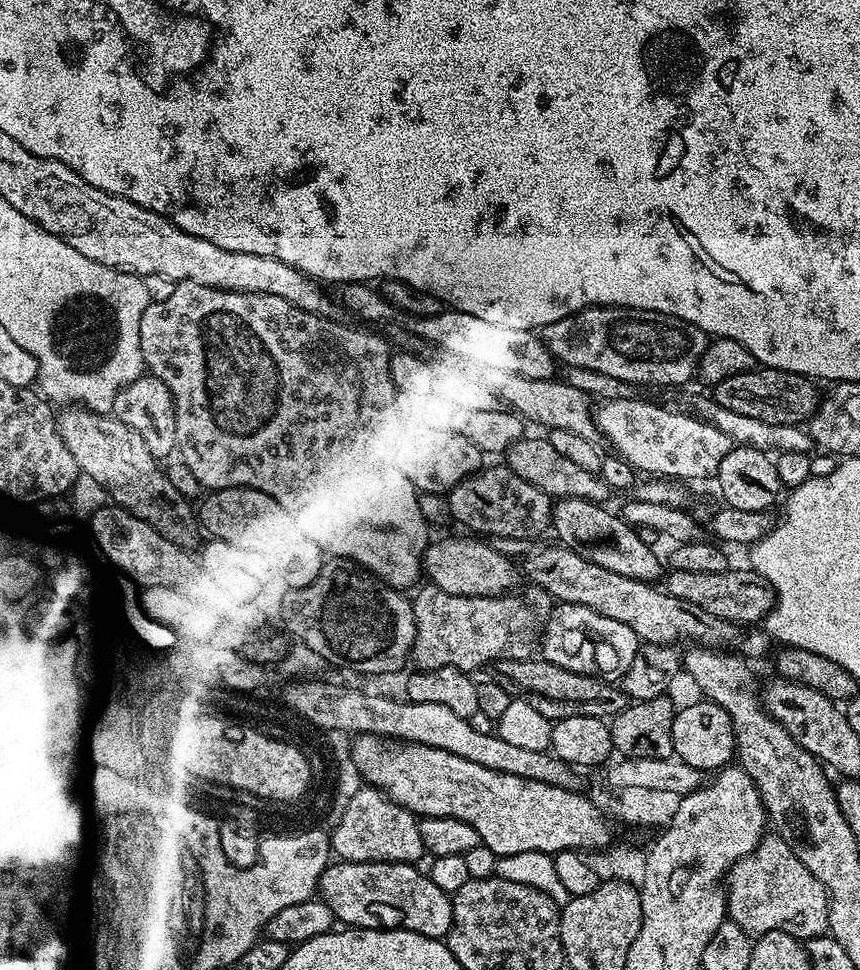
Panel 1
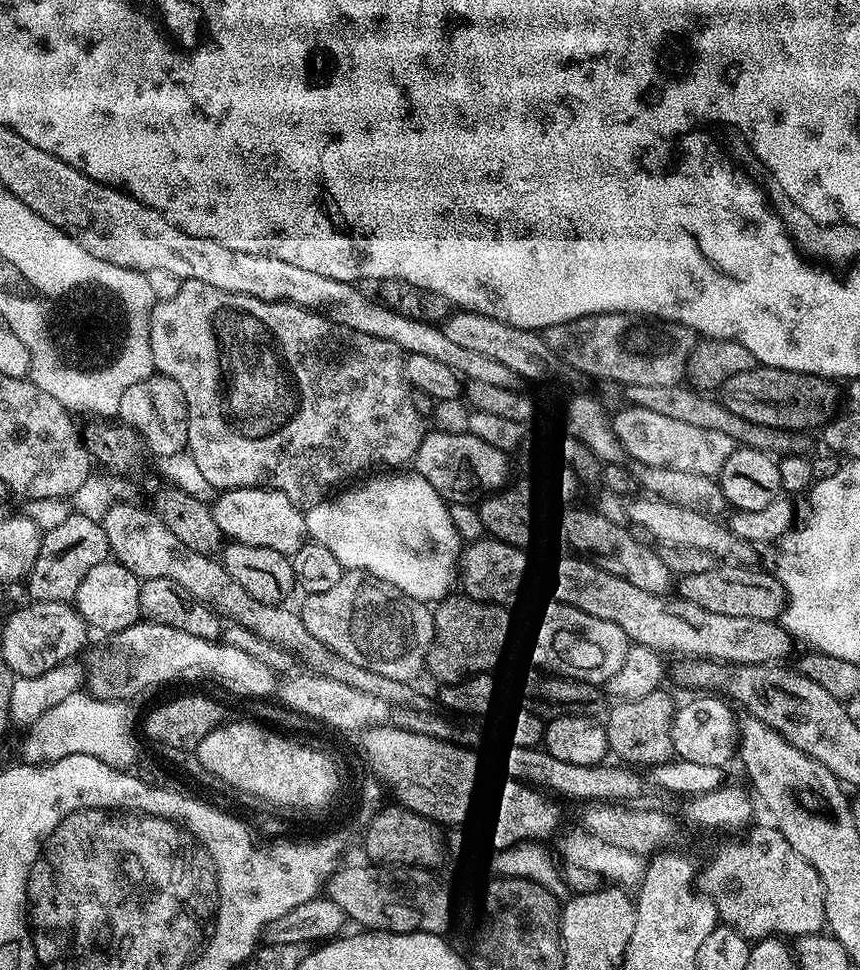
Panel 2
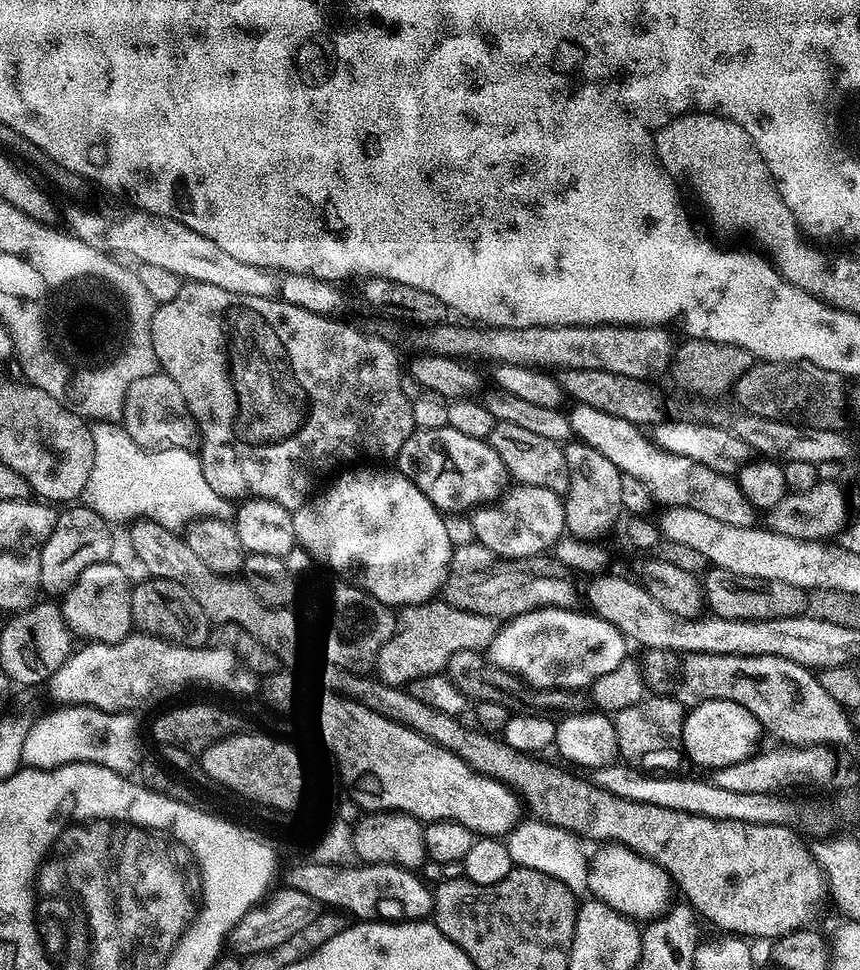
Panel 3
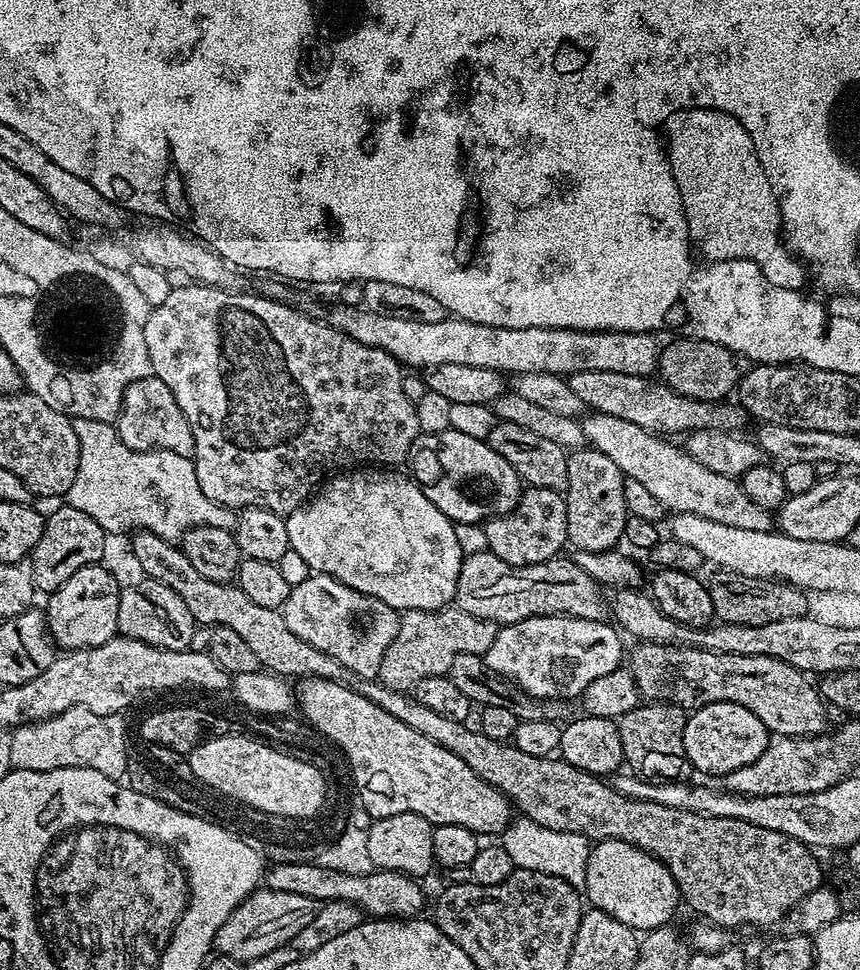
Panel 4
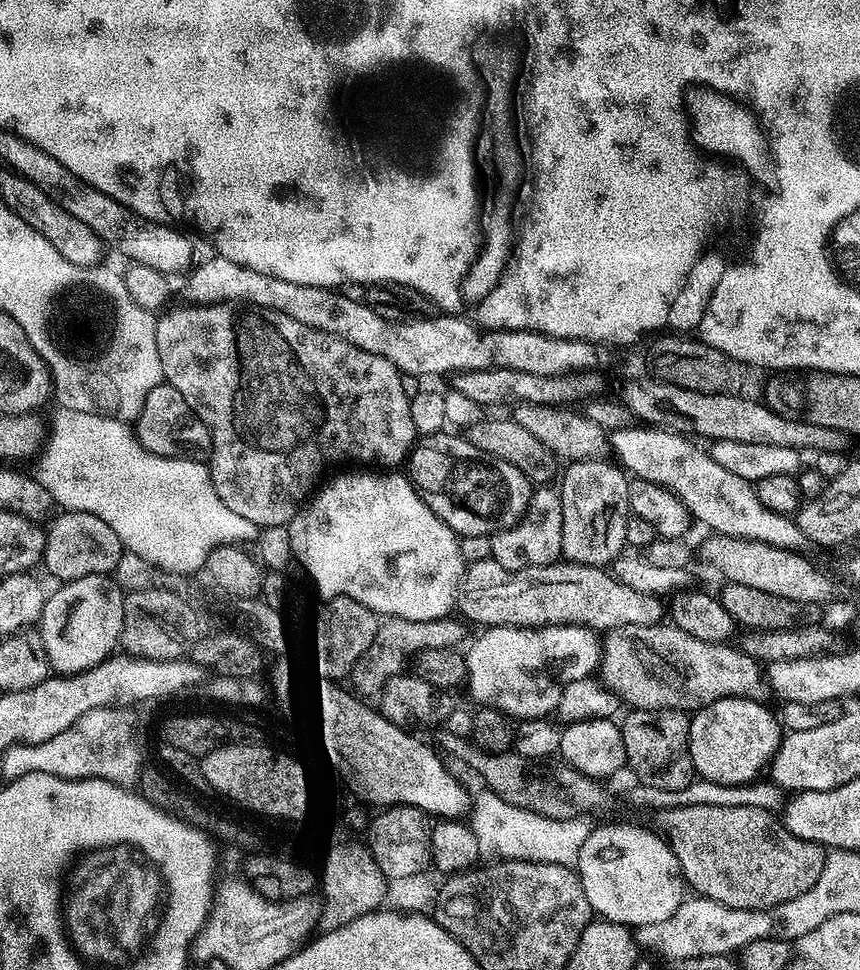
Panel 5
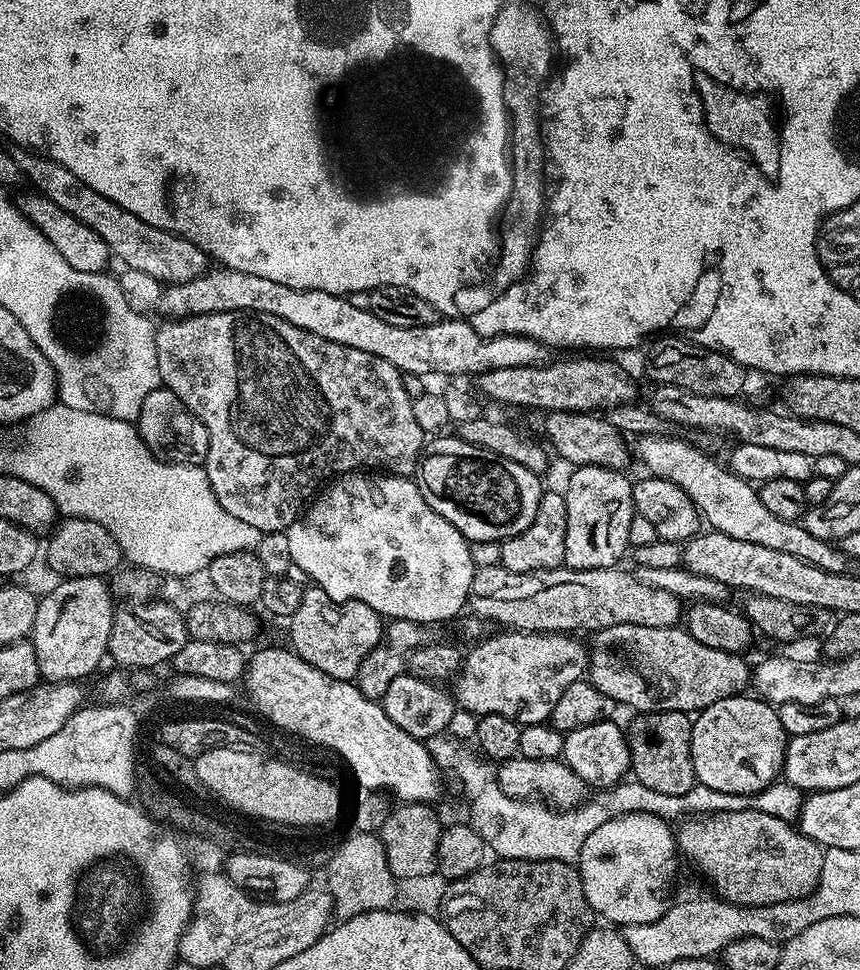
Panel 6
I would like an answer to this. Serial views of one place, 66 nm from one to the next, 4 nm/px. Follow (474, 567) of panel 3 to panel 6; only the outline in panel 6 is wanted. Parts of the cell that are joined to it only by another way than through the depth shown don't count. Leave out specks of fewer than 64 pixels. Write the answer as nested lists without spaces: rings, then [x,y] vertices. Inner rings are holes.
[[[499,566],[493,568],[477,567],[467,607],[471,615],[480,617],[485,622],[493,620],[504,624],[507,629],[517,632],[555,632],[557,634],[577,634],[585,628],[588,634],[595,634],[601,628],[633,624],[634,626],[654,626],[655,628],[675,628],[682,620],[682,601],[666,590],[646,586],[637,580],[631,571],[620,572],[619,567],[599,568],[598,570],[574,570],[558,567],[537,572],[511,572]]]

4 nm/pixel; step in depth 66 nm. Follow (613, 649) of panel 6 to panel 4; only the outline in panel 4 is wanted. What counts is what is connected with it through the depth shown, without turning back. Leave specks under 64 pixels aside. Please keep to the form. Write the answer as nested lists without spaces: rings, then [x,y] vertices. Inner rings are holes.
[[[640,642],[635,645],[632,657],[627,657],[627,667],[632,669],[632,677],[645,701],[658,704],[677,704],[685,710],[695,710],[714,702],[734,702],[746,706],[768,727],[769,733],[777,736],[807,737],[827,733],[828,712],[820,689],[811,684],[809,677],[781,660],[769,656],[743,656],[742,654],[722,654],[705,648],[694,648],[686,644],[650,644]]]

